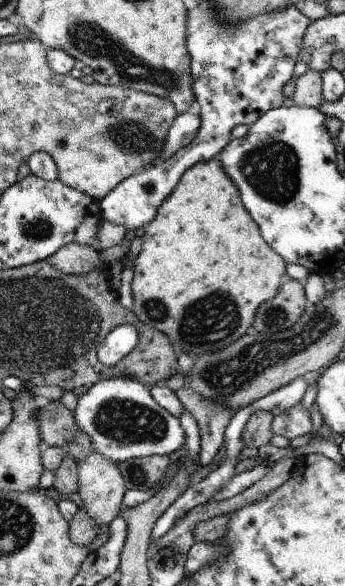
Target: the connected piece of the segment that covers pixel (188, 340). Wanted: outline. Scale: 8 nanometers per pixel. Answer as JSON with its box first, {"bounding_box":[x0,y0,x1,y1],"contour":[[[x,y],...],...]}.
{"bounding_box":[131,159,287,357],"contour":[[[210,159],[189,168],[183,174],[175,190],[161,204],[161,208],[157,210],[157,216],[153,218],[153,222],[146,226],[140,234],[143,237],[143,246],[141,246],[141,252],[139,252],[137,260],[135,260],[134,276],[131,282],[131,294],[133,294],[132,310],[134,314],[137,314],[137,318],[141,322],[145,322],[145,324],[161,330],[165,336],[169,336],[169,341],[178,353],[185,352],[185,354],[195,357],[209,352],[219,352],[219,350],[223,350],[229,344],[239,340],[252,327],[253,318],[255,318],[259,306],[277,296],[282,286],[281,277],[286,274],[287,264],[285,260],[279,254],[276,254],[273,248],[270,248],[267,242],[263,240],[259,226],[243,207],[241,194],[239,194],[235,182],[227,176],[223,166],[221,166],[221,162],[218,162],[217,159]]]}

